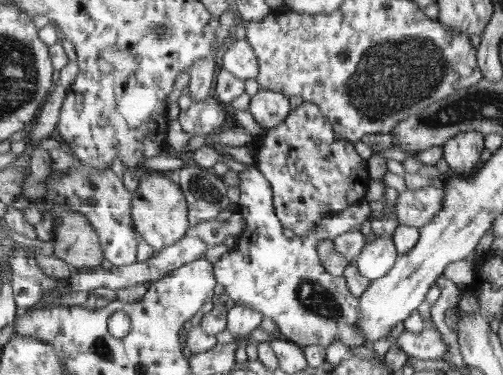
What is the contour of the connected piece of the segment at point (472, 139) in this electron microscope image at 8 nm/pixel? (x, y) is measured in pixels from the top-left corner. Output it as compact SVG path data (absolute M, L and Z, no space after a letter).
M477 130L461 132L443 146L443 157L453 174L470 176L482 165L485 134Z

